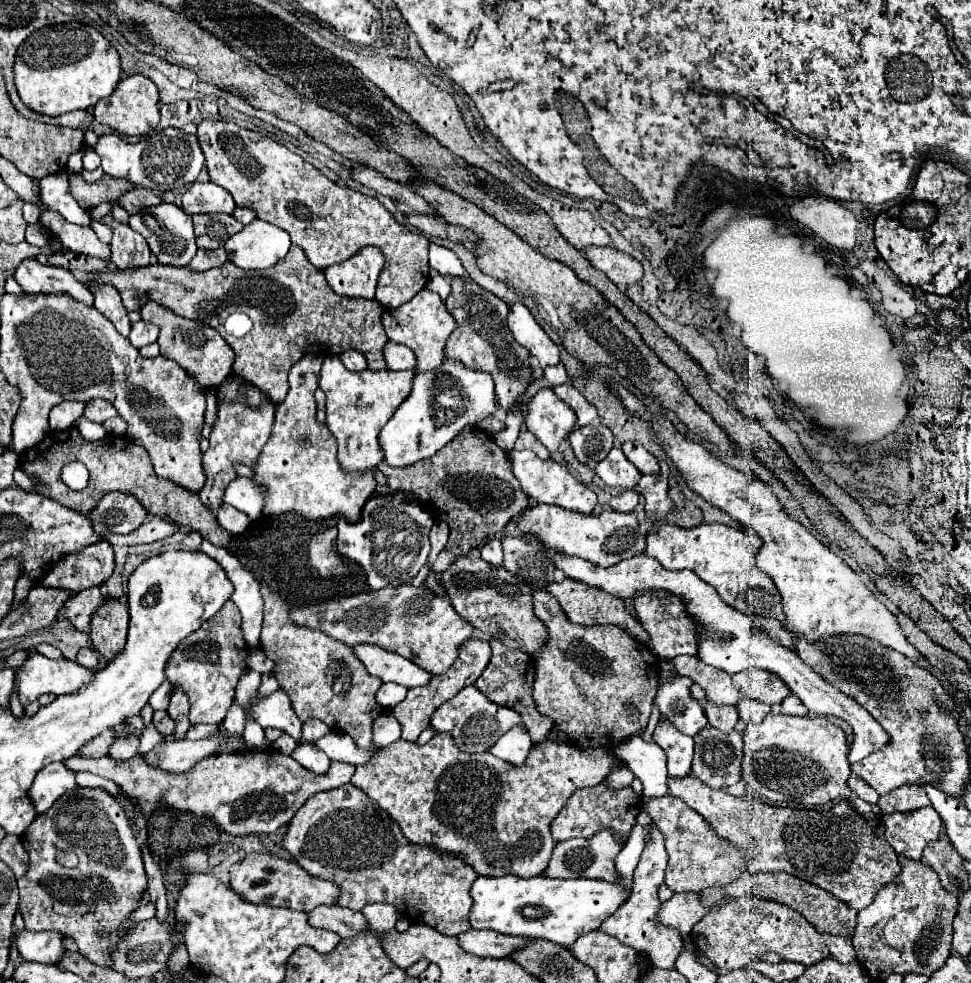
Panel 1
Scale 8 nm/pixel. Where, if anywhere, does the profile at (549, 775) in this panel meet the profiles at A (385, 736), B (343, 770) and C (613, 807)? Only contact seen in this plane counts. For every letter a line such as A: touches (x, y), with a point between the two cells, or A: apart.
A: touches (388, 745)
B: touches (353, 773)
C: touches (563, 806)

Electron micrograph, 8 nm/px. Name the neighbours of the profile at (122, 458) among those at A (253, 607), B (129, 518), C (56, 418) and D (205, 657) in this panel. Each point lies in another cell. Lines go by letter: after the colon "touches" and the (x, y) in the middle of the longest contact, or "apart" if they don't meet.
A: touches (216, 544)
B: touches (121, 492)
C: touches (62, 429)
D: apart

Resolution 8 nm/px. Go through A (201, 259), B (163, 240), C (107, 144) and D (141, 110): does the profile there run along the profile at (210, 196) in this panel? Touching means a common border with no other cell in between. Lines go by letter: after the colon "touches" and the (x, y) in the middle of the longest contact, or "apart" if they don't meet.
A: apart
B: touches (185, 211)
C: touches (189, 185)
D: apart

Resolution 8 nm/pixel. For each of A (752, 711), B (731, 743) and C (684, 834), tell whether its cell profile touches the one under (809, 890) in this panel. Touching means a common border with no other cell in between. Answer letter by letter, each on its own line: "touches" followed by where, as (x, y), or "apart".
A: apart
B: apart
C: touches (722, 885)

